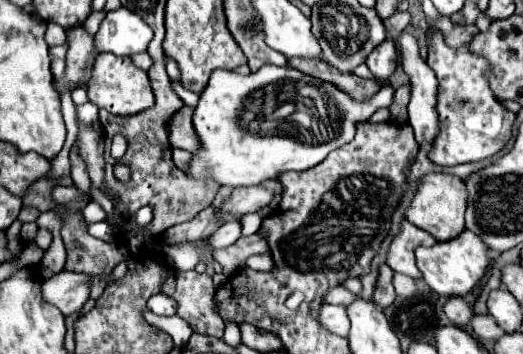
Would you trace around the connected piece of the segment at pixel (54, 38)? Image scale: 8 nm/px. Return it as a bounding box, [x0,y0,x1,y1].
[45,24,65,46]

